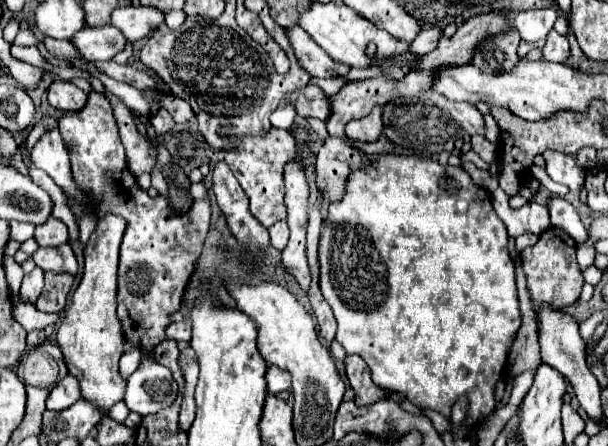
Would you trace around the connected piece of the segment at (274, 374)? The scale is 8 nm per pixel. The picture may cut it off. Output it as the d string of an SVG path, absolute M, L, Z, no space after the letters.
M270 366L268 368L266 380L268 380L268 392L270 394L276 394L276 392L292 388L292 376L290 376L290 372L286 372L286 370L278 368L278 366Z

